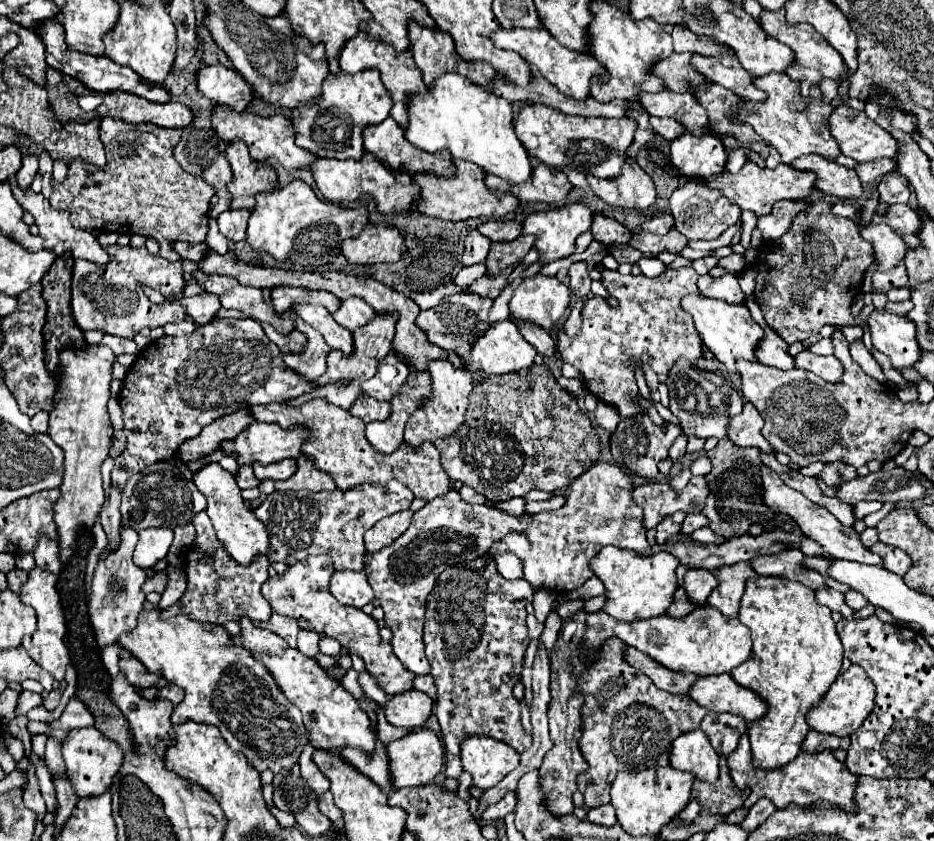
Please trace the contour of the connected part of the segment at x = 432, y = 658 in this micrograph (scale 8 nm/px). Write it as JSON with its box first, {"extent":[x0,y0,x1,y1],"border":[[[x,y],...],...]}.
{"extent":[423,557,535,759],"border":[[[483,557],[483,559],[475,559],[471,563],[463,563],[463,565],[455,565],[455,567],[447,567],[441,575],[439,575],[439,583],[435,585],[435,589],[431,591],[431,595],[427,597],[427,621],[425,621],[425,635],[423,635],[423,641],[425,641],[425,655],[431,663],[431,675],[435,679],[435,685],[437,685],[437,701],[435,701],[435,715],[439,719],[439,725],[441,725],[441,735],[443,735],[443,741],[445,741],[445,755],[447,759],[455,759],[459,757],[461,753],[461,743],[471,737],[471,735],[485,735],[485,737],[493,737],[493,739],[499,739],[499,741],[505,741],[507,745],[511,745],[515,751],[523,753],[525,749],[531,747],[531,735],[527,735],[523,731],[523,725],[521,725],[521,705],[519,705],[519,699],[515,699],[513,695],[513,687],[515,683],[521,681],[521,671],[523,671],[523,655],[525,655],[525,649],[527,649],[527,625],[525,625],[525,619],[527,619],[527,611],[525,607],[533,601],[533,595],[535,595],[535,589],[531,587],[531,583],[527,583],[527,579],[515,579],[515,581],[509,581],[505,577],[501,577],[501,573],[497,571],[497,563],[495,559],[491,557]]]}

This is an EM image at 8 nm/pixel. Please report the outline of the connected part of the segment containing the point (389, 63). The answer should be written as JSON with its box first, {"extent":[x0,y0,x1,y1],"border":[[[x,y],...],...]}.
{"extent":[339,33,427,127],"border":[[[359,33],[355,35],[353,39],[347,41],[347,45],[343,47],[341,55],[339,55],[339,65],[341,65],[341,71],[345,73],[355,73],[357,69],[377,69],[381,73],[381,81],[383,85],[387,87],[391,99],[393,99],[393,109],[391,109],[391,117],[401,125],[401,127],[407,127],[409,121],[407,121],[407,105],[409,105],[409,99],[413,93],[427,93],[427,85],[423,83],[421,79],[421,71],[415,67],[415,61],[413,61],[413,55],[409,51],[403,51],[403,53],[397,53],[389,43],[381,43],[373,37],[369,37],[367,33]]]}

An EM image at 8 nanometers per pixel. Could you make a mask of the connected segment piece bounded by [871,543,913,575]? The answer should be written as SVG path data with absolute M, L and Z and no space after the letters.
M877 543L877 545L873 545L871 549L877 551L877 553L883 557L885 569L889 569L889 571L893 571L893 573L897 573L897 575L905 575L905 573L909 571L911 563L913 563L913 561L909 559L909 555L907 555L905 551L901 551L899 547L885 545L885 543Z

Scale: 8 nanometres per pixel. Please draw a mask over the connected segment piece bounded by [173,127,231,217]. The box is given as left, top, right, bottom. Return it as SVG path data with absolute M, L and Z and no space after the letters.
M185 127L185 129L183 129L183 135L181 135L181 141L179 141L177 147L173 149L173 155L175 155L177 163L181 163L181 167L183 167L187 173L191 173L191 175L195 175L195 177L201 177L205 183L209 183L209 185L215 189L219 201L217 201L217 205L211 209L211 217L217 217L221 211L225 211L225 209L229 207L227 183L231 181L231 167L229 167L229 163L227 163L227 159L225 159L225 155L223 155L223 153L225 153L225 147L227 147L227 143L225 143L223 139L219 139L219 137L215 135L215 131L211 131L211 129Z

